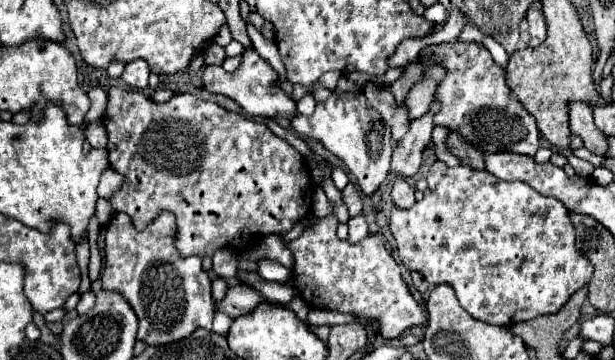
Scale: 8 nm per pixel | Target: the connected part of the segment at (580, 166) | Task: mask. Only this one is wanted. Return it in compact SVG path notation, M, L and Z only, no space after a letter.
M570 154L568 156L568 164L576 170L576 174L580 174L580 176L590 176L592 172L594 172L594 164L590 164L588 160L580 160L580 158L576 158L574 154Z

